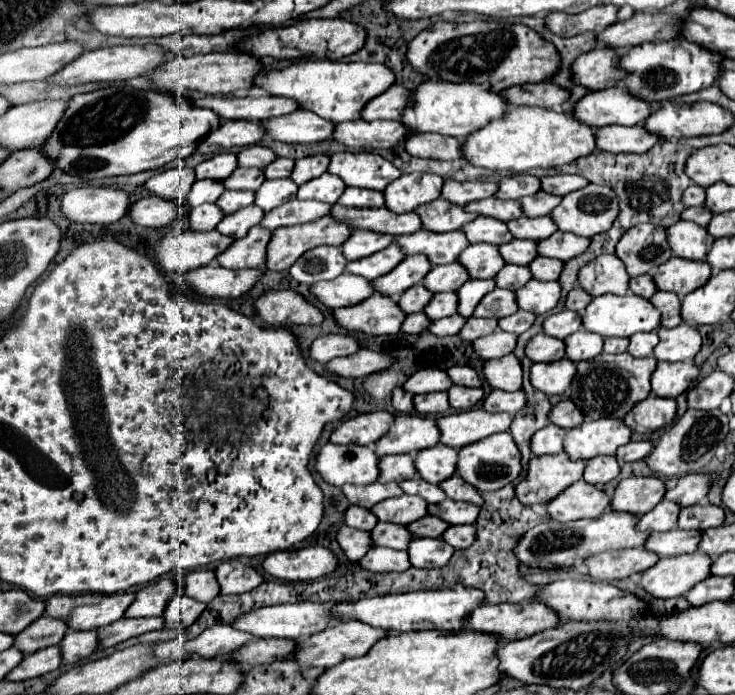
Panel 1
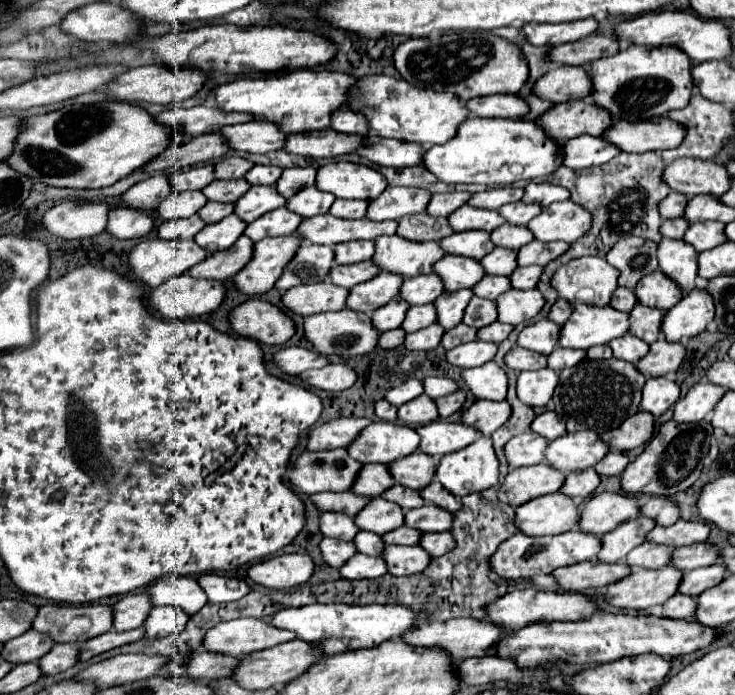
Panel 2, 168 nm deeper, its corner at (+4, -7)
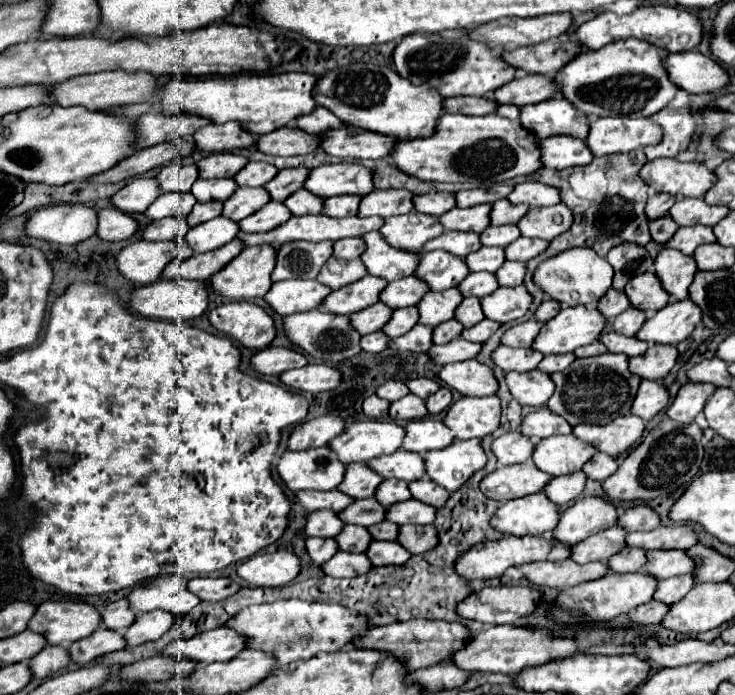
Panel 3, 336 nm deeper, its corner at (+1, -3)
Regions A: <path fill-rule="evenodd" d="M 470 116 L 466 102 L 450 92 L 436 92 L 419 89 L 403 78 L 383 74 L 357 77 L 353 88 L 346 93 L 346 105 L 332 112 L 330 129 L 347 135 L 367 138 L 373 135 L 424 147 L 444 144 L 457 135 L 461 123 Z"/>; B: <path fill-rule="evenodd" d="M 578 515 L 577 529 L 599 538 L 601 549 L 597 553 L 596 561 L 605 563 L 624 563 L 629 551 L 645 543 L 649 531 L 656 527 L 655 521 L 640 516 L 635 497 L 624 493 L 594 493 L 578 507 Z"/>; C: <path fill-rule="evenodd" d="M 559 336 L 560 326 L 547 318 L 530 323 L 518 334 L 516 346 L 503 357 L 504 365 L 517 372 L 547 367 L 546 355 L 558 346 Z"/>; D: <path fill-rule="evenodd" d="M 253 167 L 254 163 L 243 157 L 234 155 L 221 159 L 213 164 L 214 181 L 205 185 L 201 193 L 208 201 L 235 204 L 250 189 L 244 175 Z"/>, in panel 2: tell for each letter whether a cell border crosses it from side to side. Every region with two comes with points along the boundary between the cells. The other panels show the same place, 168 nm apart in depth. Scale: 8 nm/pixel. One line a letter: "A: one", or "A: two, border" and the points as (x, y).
A: two, border (344, 108), (346, 107), (349, 110), (358, 112), (367, 122), (371, 132)
B: two, border (639, 516), (637, 515), (618, 524), (599, 538)
C: two, border (516, 346), (541, 352), (545, 356)
D: two, border (243, 178), (228, 179), (214, 179)

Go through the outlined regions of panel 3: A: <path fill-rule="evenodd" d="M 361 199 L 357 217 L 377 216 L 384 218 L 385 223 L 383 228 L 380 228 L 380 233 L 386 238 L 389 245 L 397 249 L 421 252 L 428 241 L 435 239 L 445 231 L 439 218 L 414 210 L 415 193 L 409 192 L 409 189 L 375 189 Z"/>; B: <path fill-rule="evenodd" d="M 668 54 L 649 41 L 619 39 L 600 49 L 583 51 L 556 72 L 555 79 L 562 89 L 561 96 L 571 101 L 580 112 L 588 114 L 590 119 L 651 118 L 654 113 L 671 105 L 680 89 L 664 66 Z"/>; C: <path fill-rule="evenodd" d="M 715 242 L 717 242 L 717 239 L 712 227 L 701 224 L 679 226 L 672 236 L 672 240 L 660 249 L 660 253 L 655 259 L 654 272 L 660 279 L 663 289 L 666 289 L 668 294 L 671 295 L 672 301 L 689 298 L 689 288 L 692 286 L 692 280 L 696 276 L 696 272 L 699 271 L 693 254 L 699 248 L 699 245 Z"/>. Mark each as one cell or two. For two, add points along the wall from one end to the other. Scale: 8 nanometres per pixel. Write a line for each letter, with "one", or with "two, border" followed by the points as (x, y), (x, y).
A: two, border (413, 210), (403, 214), (387, 216), (384, 219)
B: one
C: two, border (665, 246), (678, 248), (685, 254), (692, 255)

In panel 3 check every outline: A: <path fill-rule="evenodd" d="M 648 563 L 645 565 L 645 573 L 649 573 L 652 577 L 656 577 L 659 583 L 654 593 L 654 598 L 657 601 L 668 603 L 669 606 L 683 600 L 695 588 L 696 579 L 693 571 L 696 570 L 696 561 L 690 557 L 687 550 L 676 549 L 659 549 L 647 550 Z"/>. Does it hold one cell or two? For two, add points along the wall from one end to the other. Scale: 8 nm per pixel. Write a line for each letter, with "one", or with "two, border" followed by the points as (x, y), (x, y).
A: two, border (692, 574), (684, 573), (659, 580)

